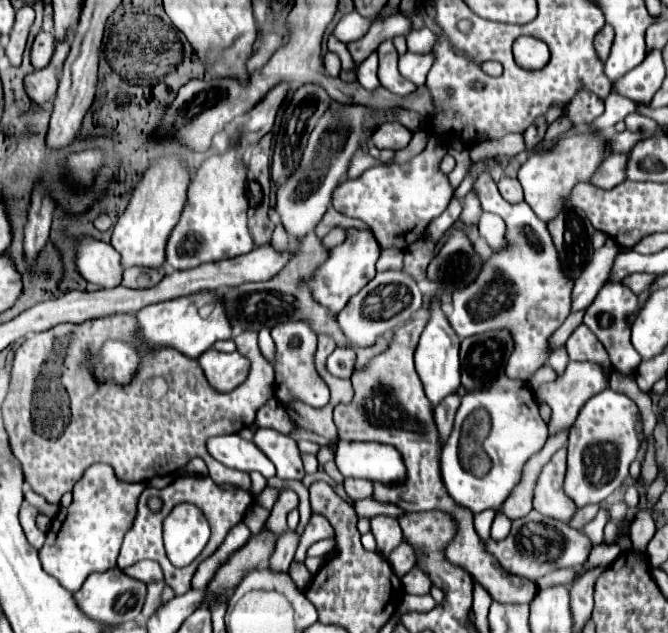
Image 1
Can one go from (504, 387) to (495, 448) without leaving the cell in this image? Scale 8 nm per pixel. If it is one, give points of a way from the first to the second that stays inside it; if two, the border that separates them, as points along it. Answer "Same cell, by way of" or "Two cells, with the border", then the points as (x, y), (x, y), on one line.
Same cell, by way of (499, 396)

